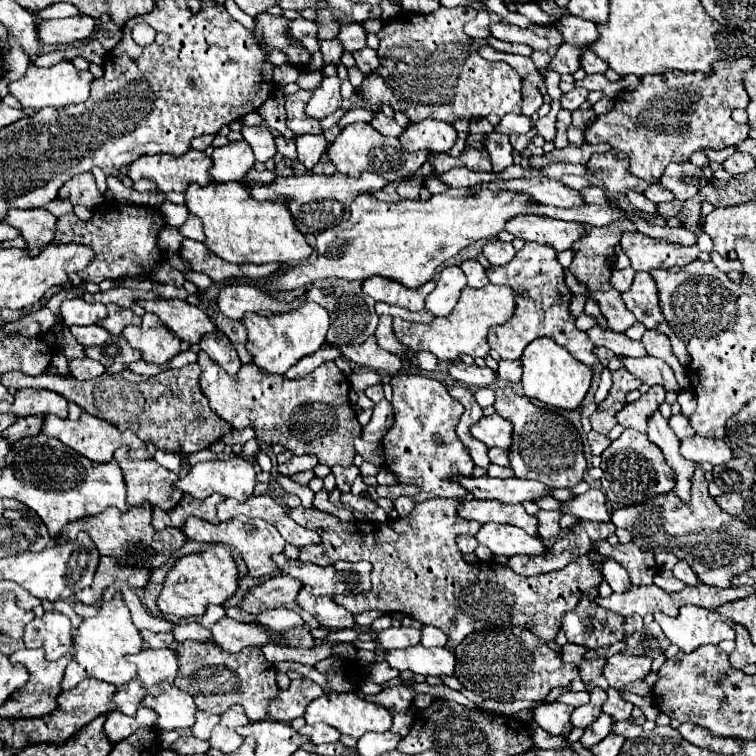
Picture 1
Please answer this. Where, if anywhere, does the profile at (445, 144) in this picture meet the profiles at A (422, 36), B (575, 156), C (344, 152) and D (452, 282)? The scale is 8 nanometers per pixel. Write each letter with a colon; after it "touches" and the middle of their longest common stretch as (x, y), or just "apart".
A: touches (431, 118)
B: apart
C: touches (409, 150)
D: apart

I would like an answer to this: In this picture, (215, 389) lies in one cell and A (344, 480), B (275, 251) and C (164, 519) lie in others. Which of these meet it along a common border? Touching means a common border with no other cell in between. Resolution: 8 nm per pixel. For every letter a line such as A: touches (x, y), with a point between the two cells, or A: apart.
A: touches (342, 466)
B: apart
C: apart

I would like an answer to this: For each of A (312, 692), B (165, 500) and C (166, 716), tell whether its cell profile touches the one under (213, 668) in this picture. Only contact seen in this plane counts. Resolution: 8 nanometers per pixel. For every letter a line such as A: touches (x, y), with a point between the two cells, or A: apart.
A: touches (269, 703)
B: apart
C: touches (187, 692)

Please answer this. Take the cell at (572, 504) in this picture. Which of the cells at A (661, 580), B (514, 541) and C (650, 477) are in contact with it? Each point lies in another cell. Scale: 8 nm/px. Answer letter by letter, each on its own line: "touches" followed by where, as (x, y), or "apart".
A: apart
B: apart
C: touches (602, 492)

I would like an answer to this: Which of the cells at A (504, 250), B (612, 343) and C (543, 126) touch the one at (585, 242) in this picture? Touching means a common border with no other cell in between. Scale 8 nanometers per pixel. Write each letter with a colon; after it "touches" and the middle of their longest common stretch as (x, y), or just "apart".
A: apart
B: touches (616, 331)
C: apart

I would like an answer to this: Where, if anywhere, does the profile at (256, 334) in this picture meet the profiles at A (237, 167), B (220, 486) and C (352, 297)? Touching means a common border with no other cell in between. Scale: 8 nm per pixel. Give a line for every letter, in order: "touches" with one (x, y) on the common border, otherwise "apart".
A: apart
B: apart
C: touches (327, 313)

